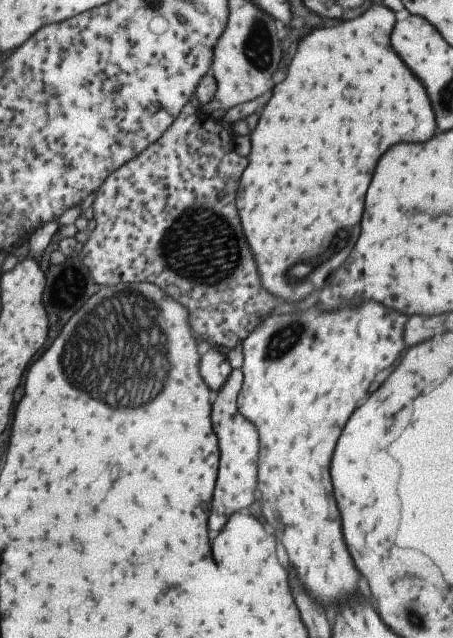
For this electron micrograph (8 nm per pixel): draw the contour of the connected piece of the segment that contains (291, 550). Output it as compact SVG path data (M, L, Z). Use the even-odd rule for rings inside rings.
M365 303L359 307L341 307L339 311L321 313L307 309L297 315L267 316L242 341L242 384L236 405L245 419L253 423L259 433L259 463L257 463L257 491L265 523L273 525L275 539L283 545L289 565L303 591L321 607L337 607L339 603L357 597L357 579L347 547L343 545L339 511L335 507L329 459L341 427L349 419L359 401L367 397L369 385L381 369L387 369L403 353L401 331L405 315L387 311L379 303Z

